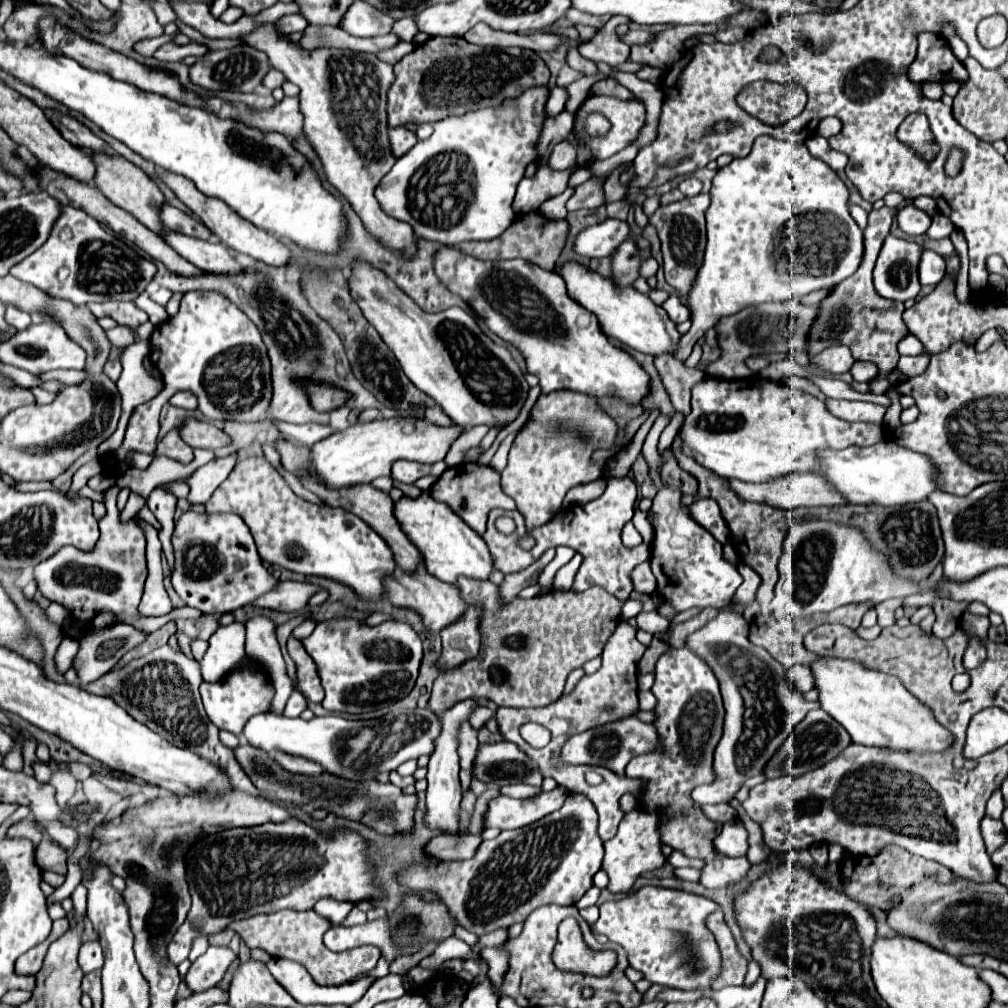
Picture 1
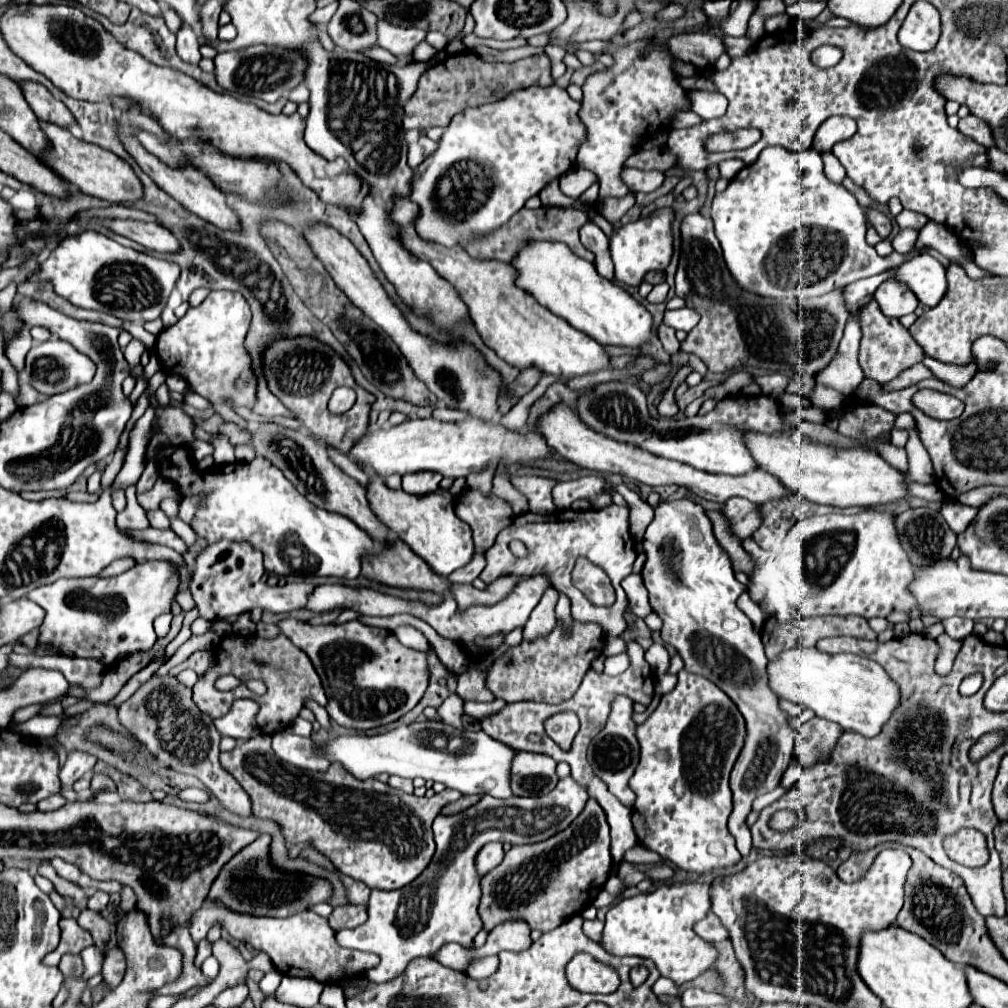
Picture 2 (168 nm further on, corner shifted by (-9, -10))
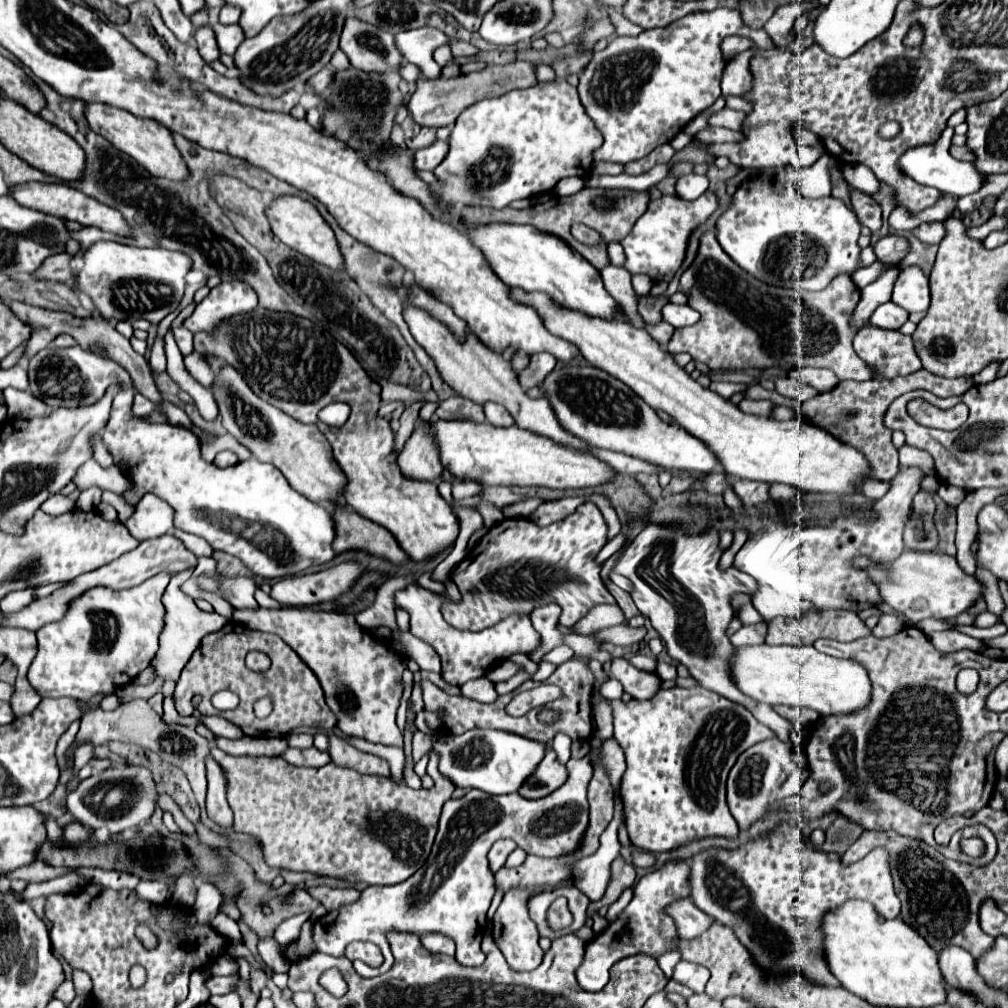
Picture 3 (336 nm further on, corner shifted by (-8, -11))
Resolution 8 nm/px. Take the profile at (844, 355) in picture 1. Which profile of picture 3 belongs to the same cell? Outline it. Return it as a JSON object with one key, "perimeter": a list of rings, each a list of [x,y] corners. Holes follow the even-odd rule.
{"perimeter":[[[889,267],[881,271],[881,275],[873,283],[861,289],[861,301],[857,305],[857,313],[853,313],[853,325],[857,325],[859,329],[865,327],[873,311],[881,303],[887,303],[891,299],[891,291],[897,281],[897,275],[899,275],[899,267]]]}

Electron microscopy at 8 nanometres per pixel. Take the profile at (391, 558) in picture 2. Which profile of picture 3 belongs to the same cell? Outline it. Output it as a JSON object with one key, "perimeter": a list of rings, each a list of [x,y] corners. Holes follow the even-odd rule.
{"perimeter":[[[333,505],[331,517],[335,523],[335,539],[333,539],[335,553],[343,553],[347,549],[365,549],[393,563],[407,561],[407,555],[399,547],[397,539],[383,525],[377,525],[361,517],[359,513],[349,511],[347,505]]]}

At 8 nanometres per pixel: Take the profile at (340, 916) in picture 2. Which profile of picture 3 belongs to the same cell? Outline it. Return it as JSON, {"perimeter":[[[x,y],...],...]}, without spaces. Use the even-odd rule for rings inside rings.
{"perimeter":[[[313,887],[313,889],[309,889],[309,891],[311,891],[311,895],[313,895],[317,901],[321,901],[321,903],[327,907],[327,911],[333,911],[333,909],[337,909],[337,907],[341,907],[341,905],[345,905],[345,903],[351,903],[351,901],[355,901],[355,899],[359,897],[359,891],[355,891],[353,887],[351,887],[351,889]]]}

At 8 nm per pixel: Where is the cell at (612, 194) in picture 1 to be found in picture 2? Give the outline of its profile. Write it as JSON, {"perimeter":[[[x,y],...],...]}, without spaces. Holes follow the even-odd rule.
{"perimeter":[[[624,168],[622,170],[622,180],[626,182],[626,186],[638,194],[638,192],[654,192],[656,188],[662,186],[664,182],[664,174],[650,170],[650,172],[642,172],[642,170],[634,170],[634,168]]]}

